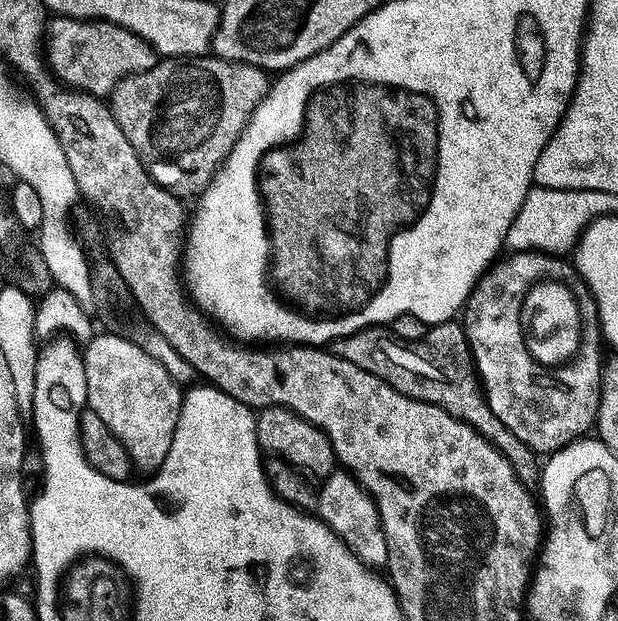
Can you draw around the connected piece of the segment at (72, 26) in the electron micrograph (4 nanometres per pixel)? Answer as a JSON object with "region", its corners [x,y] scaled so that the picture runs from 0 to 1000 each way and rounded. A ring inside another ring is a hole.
{"region":[[[104,26],[81,34],[73,90],[81,114],[110,143],[159,158],[173,158],[197,129],[210,130],[217,124],[233,122],[254,108],[251,79],[222,55],[188,39],[168,39],[159,32],[113,32]]]}

